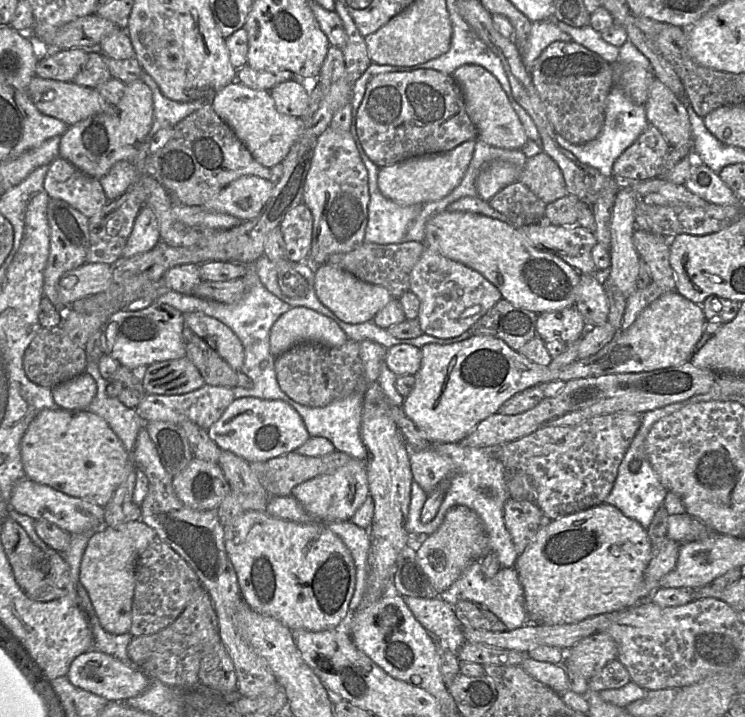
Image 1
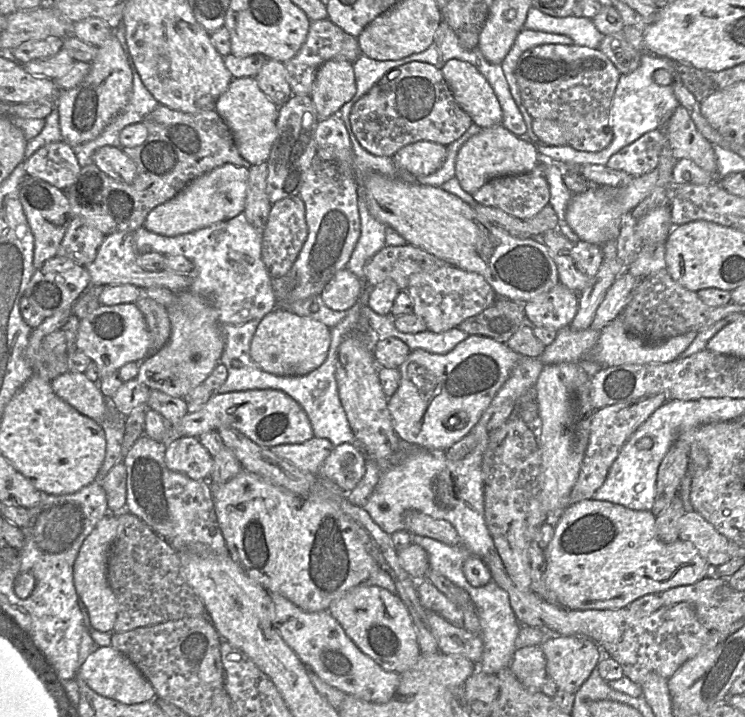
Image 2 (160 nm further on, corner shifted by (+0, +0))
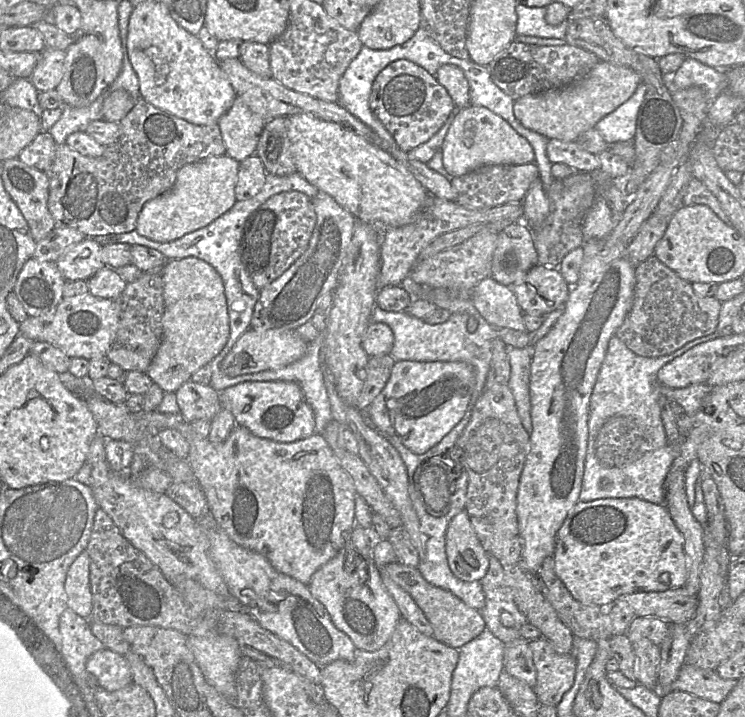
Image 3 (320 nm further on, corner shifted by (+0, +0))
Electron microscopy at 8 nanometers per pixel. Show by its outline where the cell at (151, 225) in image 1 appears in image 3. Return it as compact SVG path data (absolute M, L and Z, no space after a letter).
M84 239L67 250L55 263L65 280L88 280L106 267L101 260L102 246L94 239Z

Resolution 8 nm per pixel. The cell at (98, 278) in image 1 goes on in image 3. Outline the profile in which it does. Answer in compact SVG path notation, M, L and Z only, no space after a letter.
M31 258L23 265L13 292L30 317L54 311L63 300L65 279L55 262Z

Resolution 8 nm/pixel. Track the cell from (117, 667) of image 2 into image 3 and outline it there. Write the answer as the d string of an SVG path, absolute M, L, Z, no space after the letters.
M108 648L95 652L88 659L86 669L96 678L100 687L110 692L133 683L132 671L126 658Z

